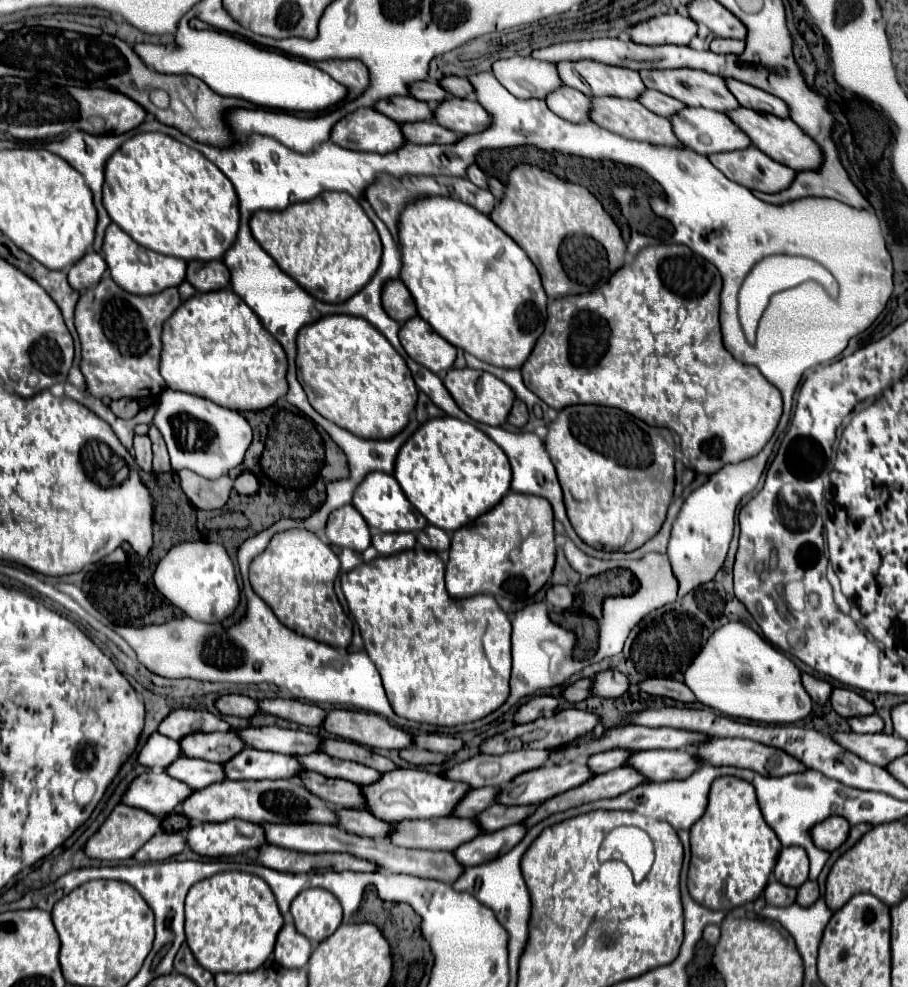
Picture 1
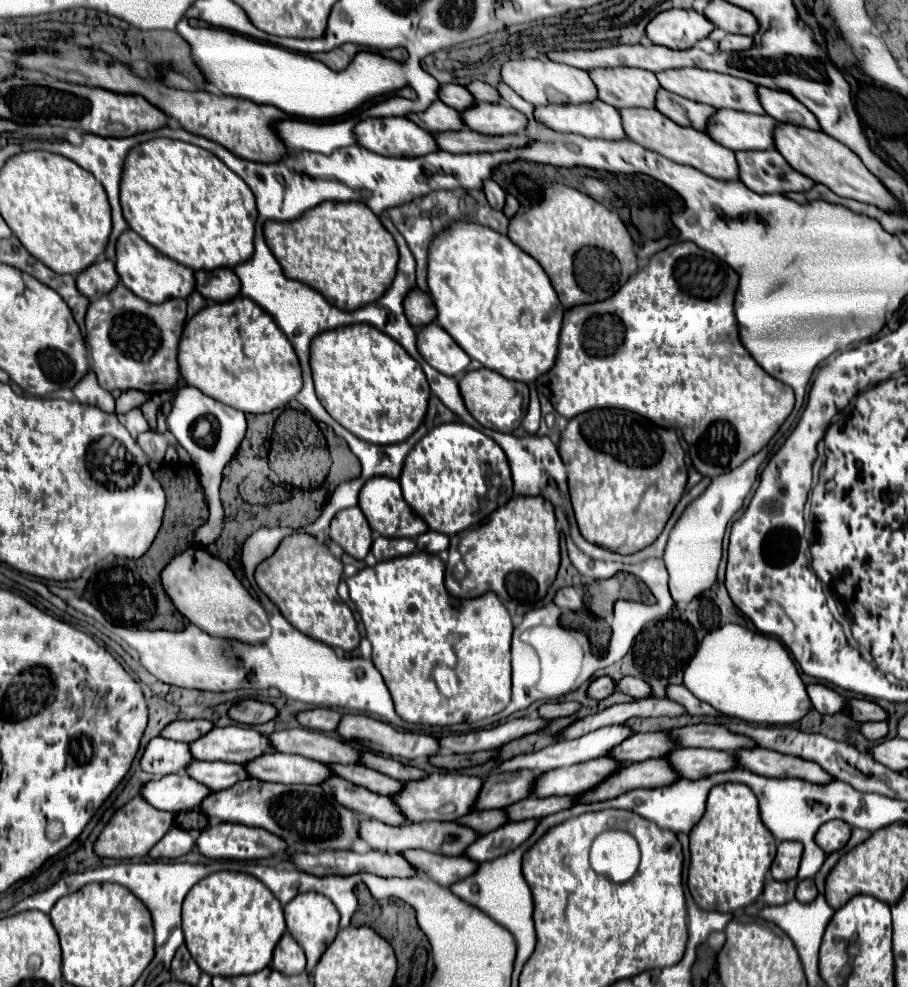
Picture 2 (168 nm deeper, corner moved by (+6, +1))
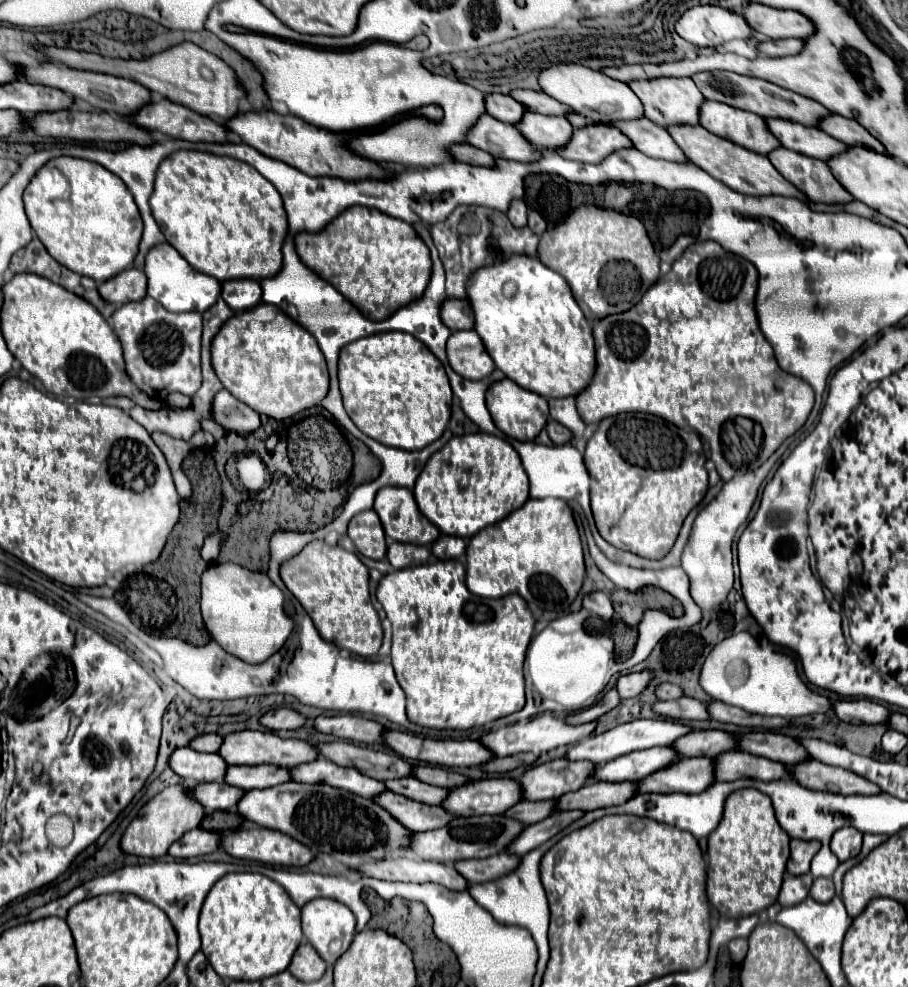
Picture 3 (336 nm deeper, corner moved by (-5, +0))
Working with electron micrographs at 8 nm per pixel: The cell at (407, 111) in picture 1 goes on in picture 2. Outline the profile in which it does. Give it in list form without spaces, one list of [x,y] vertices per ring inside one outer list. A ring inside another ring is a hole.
[[[436,101],[430,105],[428,111],[412,115],[410,117],[418,127],[422,127],[424,131],[430,133],[444,133],[444,131],[460,131],[464,129],[464,121],[462,121],[462,113],[444,105],[442,101]]]

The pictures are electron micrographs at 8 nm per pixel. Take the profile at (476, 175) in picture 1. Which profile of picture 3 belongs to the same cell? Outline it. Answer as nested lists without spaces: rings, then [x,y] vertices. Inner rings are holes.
[[[513,200],[509,204],[509,210],[507,210],[507,218],[511,220],[511,224],[515,224],[517,228],[519,226],[525,226],[527,224],[527,206],[523,200]]]

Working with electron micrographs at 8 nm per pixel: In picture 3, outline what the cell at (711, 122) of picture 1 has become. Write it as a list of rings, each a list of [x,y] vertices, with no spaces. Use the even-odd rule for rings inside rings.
[[[765,118],[765,122],[767,122],[767,130],[779,140],[783,148],[789,148],[805,156],[827,160],[829,156],[835,156],[847,148],[839,140],[833,140],[825,132],[811,126],[795,124],[783,118]]]

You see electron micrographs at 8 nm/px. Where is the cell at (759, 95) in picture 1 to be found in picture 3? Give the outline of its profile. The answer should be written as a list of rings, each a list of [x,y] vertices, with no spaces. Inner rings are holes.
[[[831,114],[819,120],[819,130],[823,130],[825,134],[833,136],[835,140],[843,142],[843,144],[853,144],[853,146],[863,146],[863,148],[871,148],[875,152],[883,152],[883,146],[863,128],[859,126],[855,120],[843,118],[839,114]]]

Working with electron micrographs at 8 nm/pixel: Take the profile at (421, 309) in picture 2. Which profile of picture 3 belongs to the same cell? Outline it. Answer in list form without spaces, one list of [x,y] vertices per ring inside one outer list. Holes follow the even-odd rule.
[[[445,300],[441,304],[441,322],[451,330],[471,330],[473,320],[471,320],[471,308],[467,300]]]

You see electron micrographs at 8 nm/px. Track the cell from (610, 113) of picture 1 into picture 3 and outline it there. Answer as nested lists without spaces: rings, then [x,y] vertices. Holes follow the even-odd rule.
[[[669,124],[669,126],[665,126],[665,130],[675,140],[675,144],[681,148],[681,152],[687,156],[689,162],[703,168],[705,172],[709,172],[713,178],[727,184],[729,188],[733,188],[741,194],[749,194],[749,196],[779,194],[779,196],[795,196],[795,198],[805,200],[805,196],[799,190],[795,190],[791,184],[787,184],[787,180],[783,180],[783,176],[771,166],[767,156],[751,152],[743,146],[737,146],[731,140],[715,136],[715,134],[711,134],[709,130],[705,130],[701,126]]]

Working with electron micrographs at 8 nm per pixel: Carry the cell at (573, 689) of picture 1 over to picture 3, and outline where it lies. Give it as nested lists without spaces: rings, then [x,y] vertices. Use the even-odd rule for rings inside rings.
[[[635,672],[635,674],[625,674],[617,680],[617,692],[621,698],[635,698],[641,694],[643,688],[651,682],[653,674],[651,672]]]

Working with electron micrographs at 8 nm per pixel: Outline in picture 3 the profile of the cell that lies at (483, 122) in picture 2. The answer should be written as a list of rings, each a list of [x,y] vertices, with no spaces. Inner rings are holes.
[[[525,110],[523,118],[515,124],[519,134],[531,144],[551,150],[563,146],[571,138],[571,124],[563,116],[547,116],[547,114],[535,114]]]

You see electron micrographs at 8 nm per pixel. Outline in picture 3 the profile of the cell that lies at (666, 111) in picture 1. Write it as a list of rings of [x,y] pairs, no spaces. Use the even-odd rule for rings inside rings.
[[[703,100],[699,106],[699,124],[713,134],[759,154],[779,148],[779,142],[767,132],[761,116],[721,102]]]

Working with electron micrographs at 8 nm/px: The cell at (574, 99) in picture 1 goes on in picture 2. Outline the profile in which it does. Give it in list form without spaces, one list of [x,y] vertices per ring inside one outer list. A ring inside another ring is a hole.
[[[602,101],[584,105],[546,105],[534,109],[536,121],[552,131],[576,133],[598,139],[628,139],[620,111]]]

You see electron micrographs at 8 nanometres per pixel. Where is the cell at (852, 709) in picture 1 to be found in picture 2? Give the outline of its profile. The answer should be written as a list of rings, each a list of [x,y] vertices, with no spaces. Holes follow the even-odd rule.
[[[850,699],[848,701],[848,713],[858,723],[886,721],[888,719],[888,713],[880,705],[876,705],[874,701],[868,701],[868,699]]]

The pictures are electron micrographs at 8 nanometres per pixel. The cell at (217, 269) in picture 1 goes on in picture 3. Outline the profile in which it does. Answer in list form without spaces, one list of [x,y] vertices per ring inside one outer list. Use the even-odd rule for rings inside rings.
[[[225,280],[221,284],[221,298],[231,310],[243,312],[261,300],[261,286],[257,280]]]

